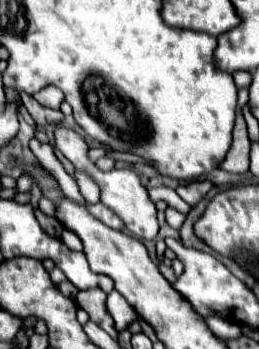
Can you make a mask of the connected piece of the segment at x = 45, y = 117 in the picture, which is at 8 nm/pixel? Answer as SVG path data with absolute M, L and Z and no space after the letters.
M22 94L20 98L22 98L22 104L28 108L30 116L34 118L34 122L40 124L40 126L46 126L46 124L54 124L54 126L56 126L56 124L60 124L60 120L64 118L60 110L52 110L52 108L40 106L40 104L38 104L32 96L28 96L28 94Z

